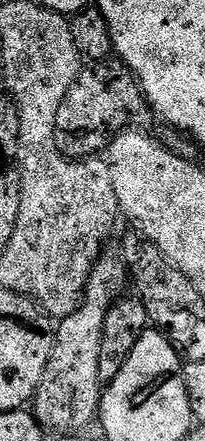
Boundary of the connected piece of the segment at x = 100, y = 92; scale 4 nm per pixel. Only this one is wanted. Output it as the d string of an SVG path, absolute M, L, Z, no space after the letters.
M112 57L106 61L95 61L84 66L73 81L61 109L57 113L57 145L69 159L90 159L108 150L116 135L128 130L134 119L148 110L147 97L139 80L123 64L122 59Z

